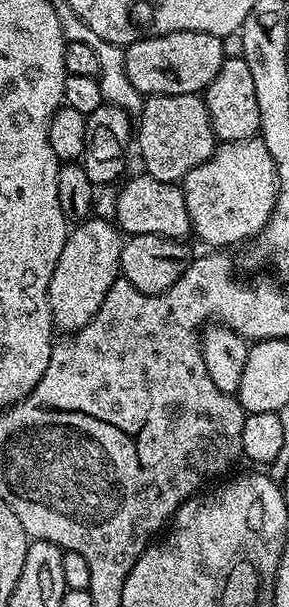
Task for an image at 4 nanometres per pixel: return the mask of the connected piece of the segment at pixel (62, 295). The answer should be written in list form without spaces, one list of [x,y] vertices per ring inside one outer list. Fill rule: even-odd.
[[[89,217],[81,221],[69,233],[66,244],[62,244],[62,256],[58,256],[58,264],[54,264],[54,272],[50,276],[50,288],[48,289],[52,325],[57,331],[75,332],[86,324],[90,324],[90,320],[94,320],[98,308],[102,308],[102,300],[106,300],[106,292],[110,292],[116,279],[121,277],[120,257],[124,244],[125,239],[121,231],[107,217]]]

